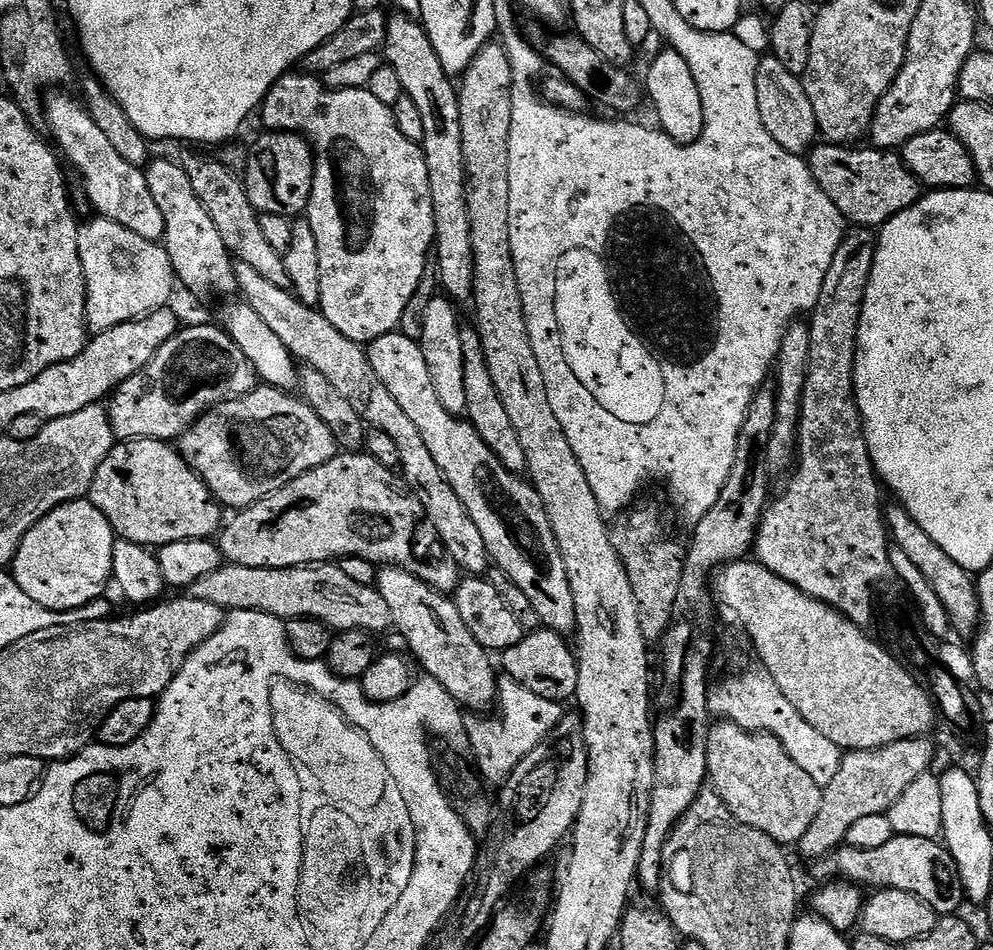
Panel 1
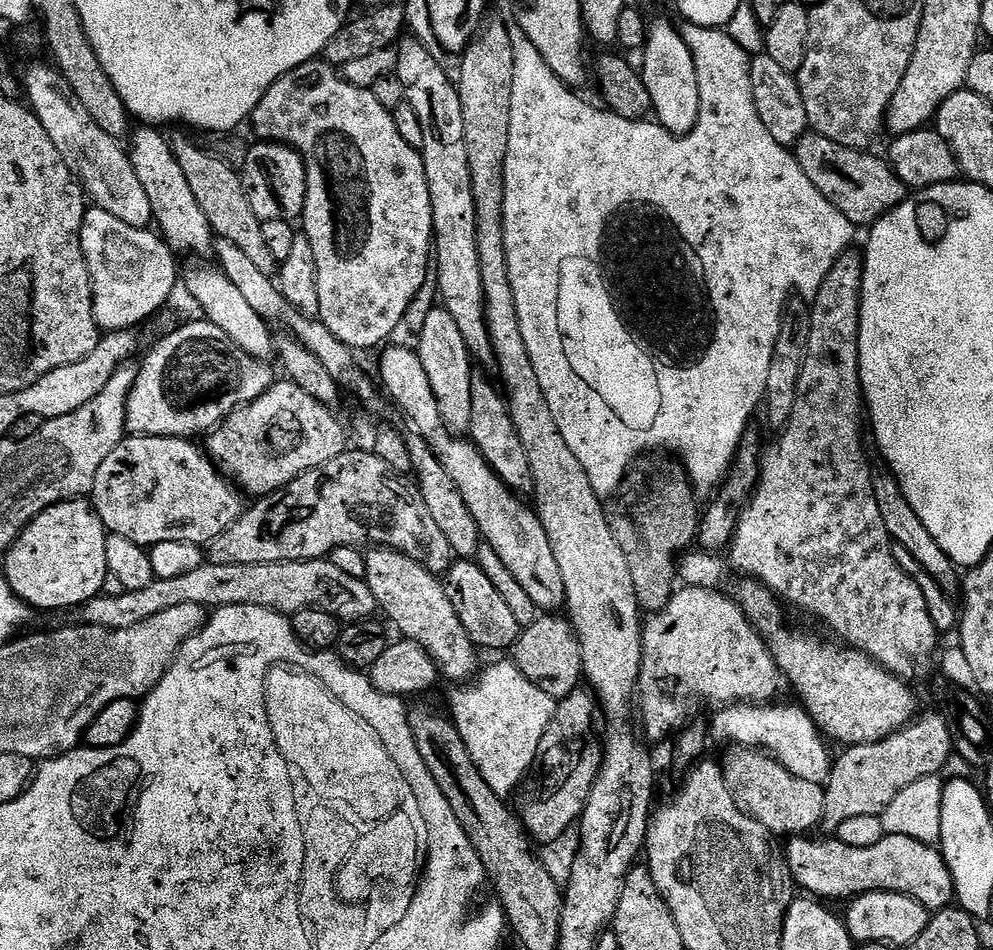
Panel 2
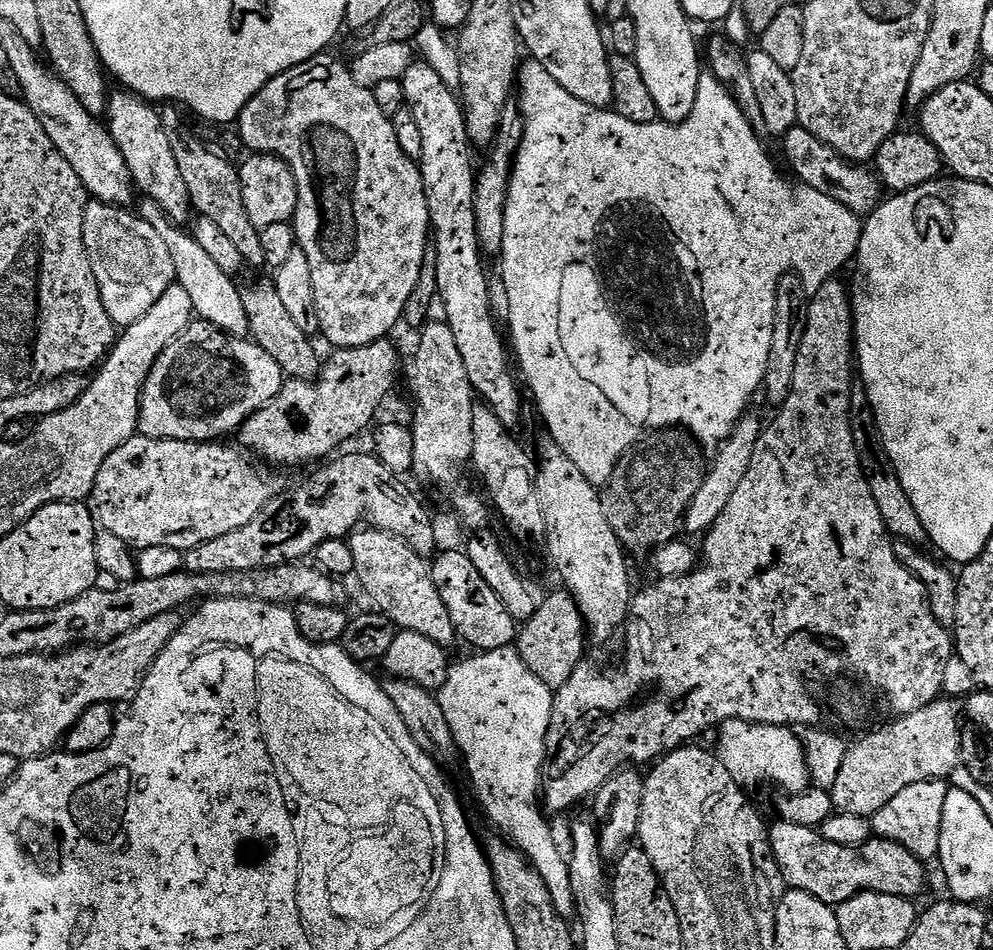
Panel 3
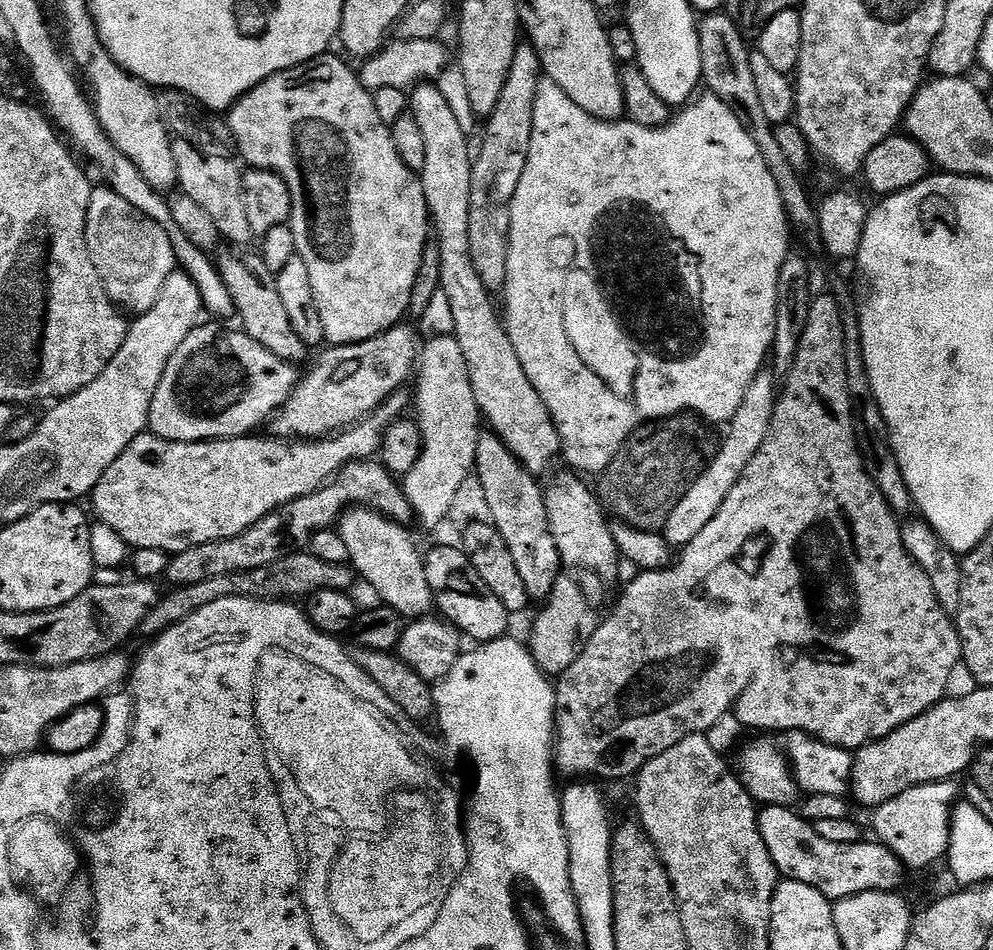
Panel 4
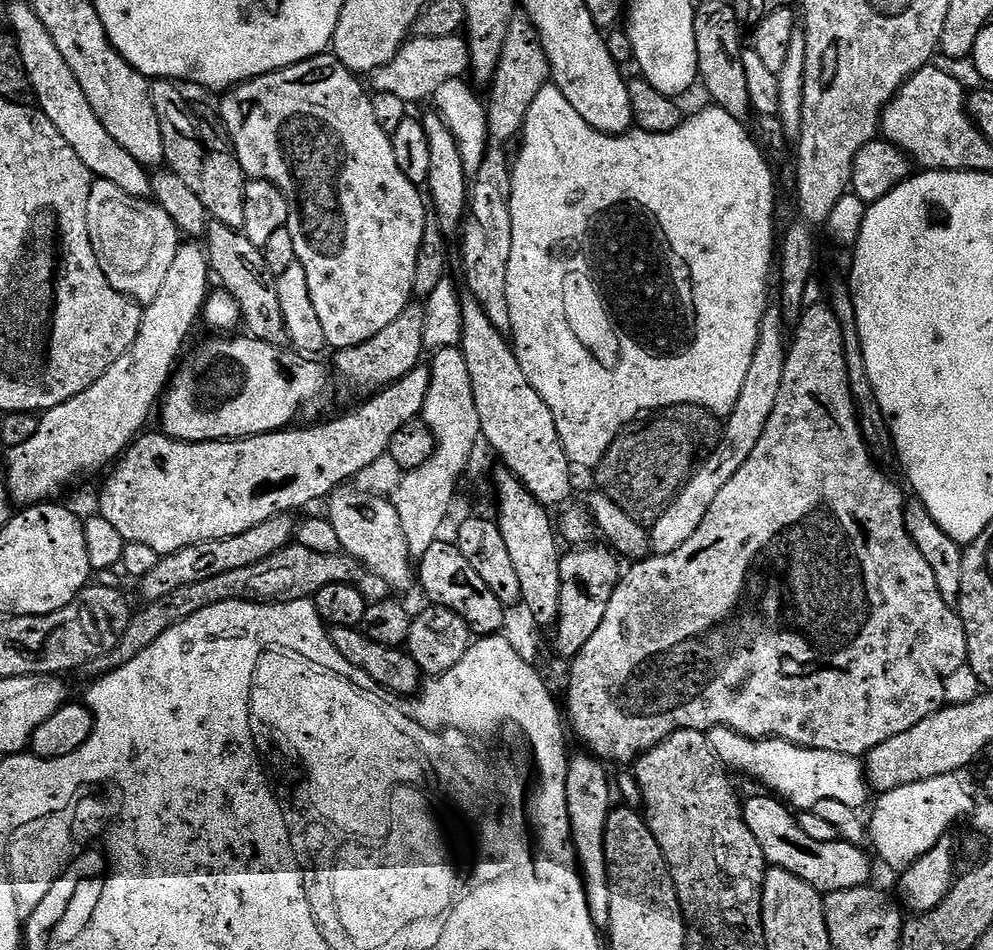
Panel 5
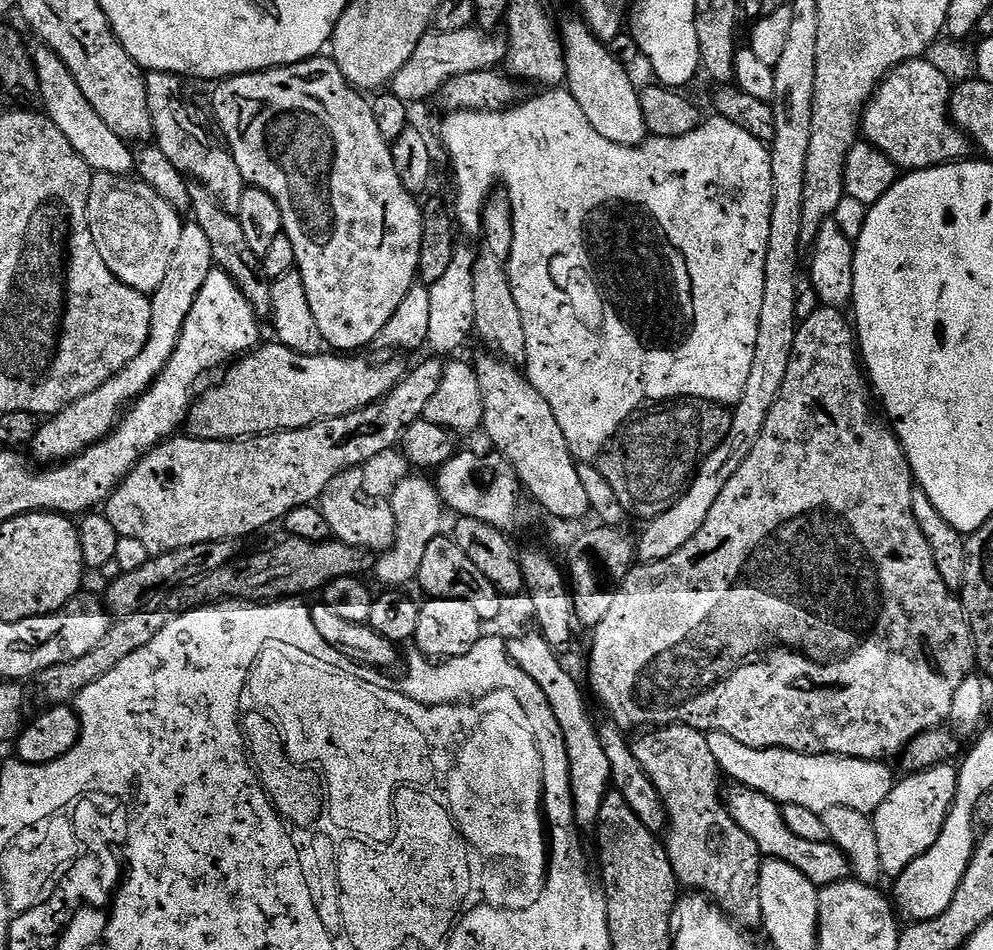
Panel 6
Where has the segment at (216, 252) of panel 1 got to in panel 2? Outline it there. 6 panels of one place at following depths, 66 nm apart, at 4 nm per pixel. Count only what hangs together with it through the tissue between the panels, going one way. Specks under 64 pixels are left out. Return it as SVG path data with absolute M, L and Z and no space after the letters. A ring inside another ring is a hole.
M140 126L131 133L132 148L130 144L130 155L134 174L138 174L138 182L146 189L146 195L150 197L152 207L152 219L159 235L165 244L172 249L173 253L193 252L196 258L204 258L204 255L211 253L214 248L214 233L210 222L206 222L206 214L202 214L202 206L198 206L198 198L194 198L194 190L190 190L190 182L186 182L186 174L182 174L182 166L172 153L172 145L167 135L163 136L161 129L156 126Z

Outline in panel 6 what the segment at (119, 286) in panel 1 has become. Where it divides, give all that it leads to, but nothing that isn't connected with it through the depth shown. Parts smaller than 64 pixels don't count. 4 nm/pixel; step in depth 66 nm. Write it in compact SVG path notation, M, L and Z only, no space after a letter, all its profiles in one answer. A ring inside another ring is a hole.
M101 172L93 175L88 199L88 225L94 238L94 246L98 246L98 254L102 256L102 262L113 278L134 290L151 294L158 290L158 286L162 286L162 278L166 278L166 270L170 270L170 258L174 258L174 249L178 246L178 238L182 238L184 224L181 213L158 198L154 190L147 188L143 182L128 183L132 182L126 176Z

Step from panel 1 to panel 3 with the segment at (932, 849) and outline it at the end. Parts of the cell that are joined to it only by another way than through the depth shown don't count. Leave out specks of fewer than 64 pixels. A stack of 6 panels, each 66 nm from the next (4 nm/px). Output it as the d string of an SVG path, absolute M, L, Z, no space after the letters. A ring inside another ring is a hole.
M783 818L777 819L777 824L774 823L768 829L768 841L770 846L774 850L774 858L778 862L780 867L780 873L784 876L785 885L789 889L805 892L806 894L814 894L814 898L818 898L822 902L833 906L839 906L844 904L850 898L854 898L859 894L859 892L877 892L878 894L890 894L891 896L900 896L904 900L915 901L917 899L916 895L924 888L924 868L926 868L925 861L919 859L906 848L898 842L890 842L889 840L881 840L879 838L873 838L868 840L864 844L859 844L858 846L838 846L838 842L830 842L819 830L814 828L807 828L806 826L798 826L797 824L791 824L790 821Z

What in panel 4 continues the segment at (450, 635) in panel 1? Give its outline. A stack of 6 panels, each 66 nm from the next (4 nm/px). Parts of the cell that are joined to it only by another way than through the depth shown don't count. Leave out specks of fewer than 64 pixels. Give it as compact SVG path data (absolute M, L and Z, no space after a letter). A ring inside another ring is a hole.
M363 506L347 509L338 521L338 531L346 542L348 564L357 577L365 580L384 599L381 601L402 618L424 618L433 611L434 601L430 582L426 582L424 556L416 549L416 540L408 530L398 521Z

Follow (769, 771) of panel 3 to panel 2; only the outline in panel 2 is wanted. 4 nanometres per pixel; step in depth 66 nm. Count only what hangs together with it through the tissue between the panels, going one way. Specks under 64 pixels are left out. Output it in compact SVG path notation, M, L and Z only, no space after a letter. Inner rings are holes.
M776 702L771 706L757 706L750 703L733 704L719 709L720 712L710 724L713 737L729 740L732 746L744 750L759 750L774 757L790 774L798 778L806 778L806 782L823 785L832 772L833 757L828 757L825 737L816 723L808 717L808 713L799 706L790 708L784 702Z

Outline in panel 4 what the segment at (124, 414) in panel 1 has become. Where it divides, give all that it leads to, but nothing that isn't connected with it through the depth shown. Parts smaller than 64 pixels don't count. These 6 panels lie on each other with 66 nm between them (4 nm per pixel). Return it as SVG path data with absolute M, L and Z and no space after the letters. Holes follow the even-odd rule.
M201 323L174 350L158 390L150 402L150 418L147 431L153 436L174 442L198 442L199 440L233 440L235 436L246 436L267 425L288 401L298 383L297 365L270 354L266 346L258 346L242 330L231 332L228 328L215 328L215 323Z

